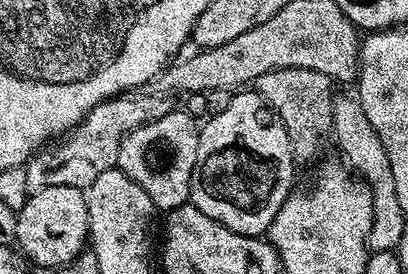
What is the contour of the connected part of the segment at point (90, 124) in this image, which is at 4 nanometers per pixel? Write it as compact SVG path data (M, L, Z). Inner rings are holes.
M124 93L113 99L99 103L81 126L74 132L75 140L63 151L63 160L52 171L43 171L43 163L39 157L27 160L25 170L27 185L32 192L39 191L49 185L65 185L80 189L94 188L104 178L110 167L114 168L119 161L119 143L123 136L133 129L143 127L147 123L165 117L173 109L173 103L166 95L145 95L142 93Z

